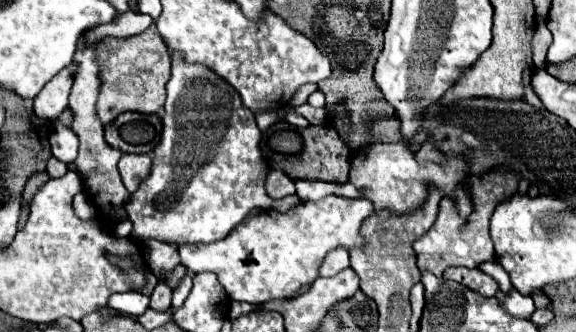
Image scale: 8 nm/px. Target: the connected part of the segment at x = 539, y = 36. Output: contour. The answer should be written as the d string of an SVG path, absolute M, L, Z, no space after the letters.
M543 20L541 24L537 24L535 28L535 34L533 34L533 40L531 40L531 46L533 46L533 62L537 68L543 68L545 66L545 56L547 56L547 50L553 42L553 34L549 32L547 28L547 22Z

